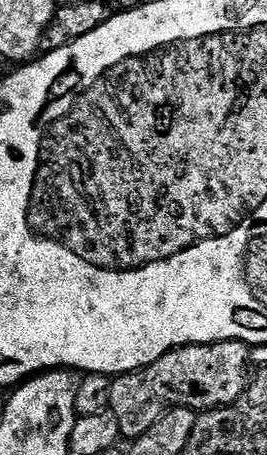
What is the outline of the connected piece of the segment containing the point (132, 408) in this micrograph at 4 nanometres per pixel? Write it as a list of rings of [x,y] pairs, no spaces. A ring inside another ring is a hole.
[[[213,341],[210,345],[180,345],[164,353],[155,363],[108,382],[108,412],[117,420],[122,438],[136,439],[168,409],[208,411],[229,405],[251,380],[251,349],[244,341]]]

